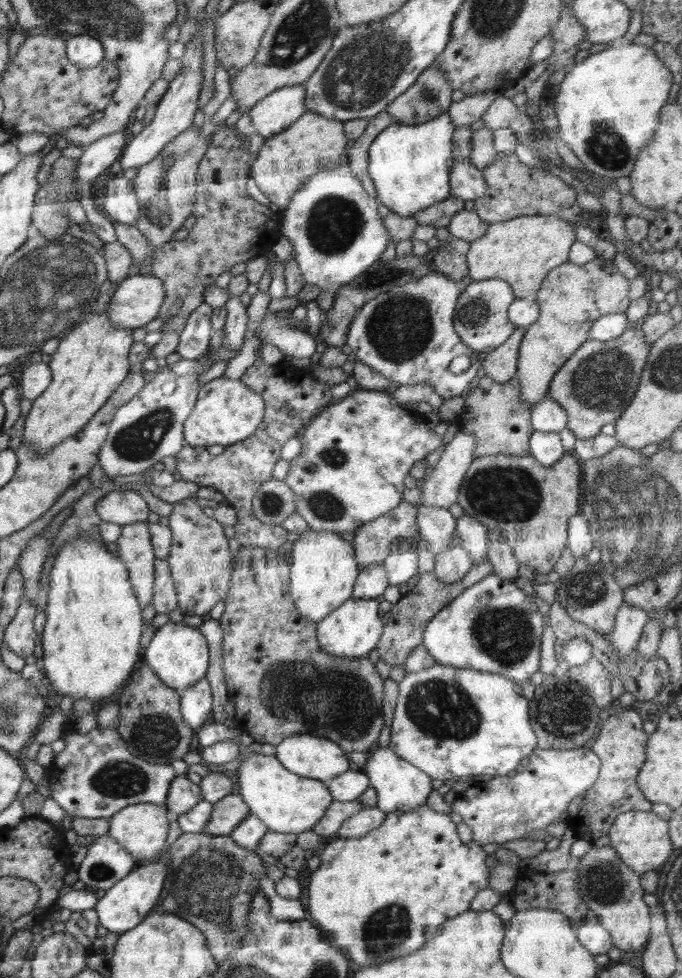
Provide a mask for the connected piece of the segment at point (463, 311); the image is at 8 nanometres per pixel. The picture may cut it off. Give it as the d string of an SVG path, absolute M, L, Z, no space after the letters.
M502 279L473 281L466 286L459 294L453 316L454 328L461 342L471 350L486 354L500 347L515 330L507 315L514 299L511 286Z

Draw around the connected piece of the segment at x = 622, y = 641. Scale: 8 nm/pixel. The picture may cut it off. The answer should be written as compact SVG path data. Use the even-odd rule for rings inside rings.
M623 603L620 606L612 630L608 634L615 655L626 658L636 648L650 615L642 608L634 608L630 604Z

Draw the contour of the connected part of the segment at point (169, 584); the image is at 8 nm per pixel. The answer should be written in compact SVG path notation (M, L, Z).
M158 559L156 564L157 580L154 584L156 593L153 594L151 613L168 614L178 608L177 592L174 579L167 559Z

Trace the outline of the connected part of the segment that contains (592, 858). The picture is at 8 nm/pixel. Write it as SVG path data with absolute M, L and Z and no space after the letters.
M611 846L592 847L580 857L578 866L578 894L596 912L606 927L613 946L624 951L638 951L650 938L650 908L644 903L638 872L630 869Z

